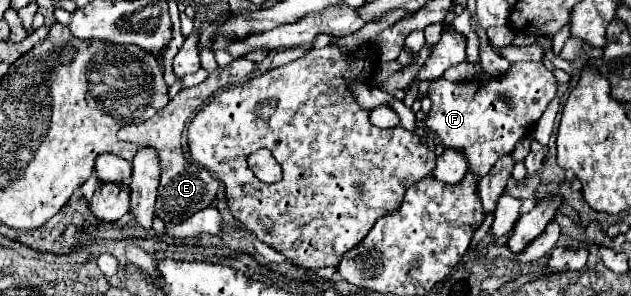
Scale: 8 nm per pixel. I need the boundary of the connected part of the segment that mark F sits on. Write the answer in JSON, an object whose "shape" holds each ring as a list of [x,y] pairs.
{"shape":[[[542,61],[512,63],[510,69],[506,71],[506,75],[490,79],[490,81],[474,79],[474,81],[454,83],[454,81],[446,81],[444,77],[438,77],[438,79],[430,81],[428,97],[432,99],[432,109],[426,115],[424,125],[430,127],[432,131],[436,131],[436,135],[440,137],[440,145],[444,145],[444,149],[460,151],[468,161],[468,173],[472,173],[480,179],[494,167],[494,163],[500,157],[514,151],[516,143],[528,133],[528,129],[544,113],[548,103],[556,97],[556,91],[558,91],[558,81],[556,81],[554,73],[544,67]]]}

